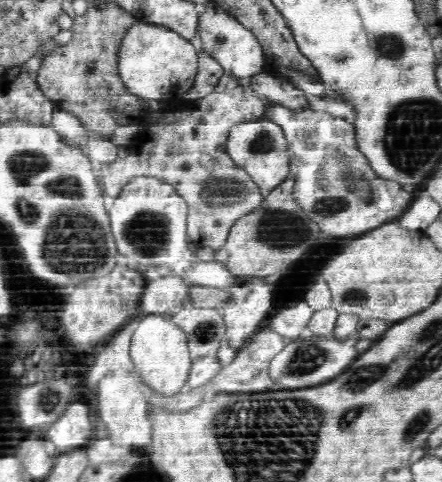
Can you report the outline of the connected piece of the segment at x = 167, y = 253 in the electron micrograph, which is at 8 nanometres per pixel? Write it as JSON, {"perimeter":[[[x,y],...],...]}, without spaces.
{"perimeter":[[[149,176],[133,178],[133,181],[123,189],[123,194],[109,208],[111,230],[113,230],[113,236],[117,240],[117,248],[121,254],[137,260],[137,264],[147,264],[147,266],[149,264],[165,264],[171,268],[169,272],[175,272],[187,284],[205,284],[205,286],[227,289],[227,286],[233,284],[233,276],[229,274],[229,270],[223,264],[199,264],[199,258],[193,254],[195,250],[191,250],[194,247],[186,233],[187,214],[187,203],[175,188],[167,182]]]}

